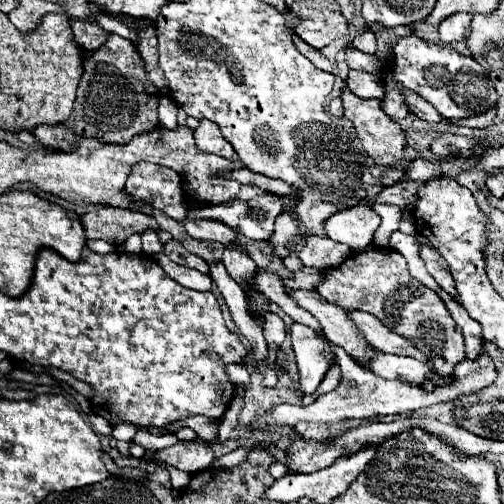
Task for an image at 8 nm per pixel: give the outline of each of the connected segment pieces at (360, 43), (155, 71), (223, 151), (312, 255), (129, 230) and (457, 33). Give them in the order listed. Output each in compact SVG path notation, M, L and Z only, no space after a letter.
M371 30L358 34L352 40L352 44L360 52L366 52L366 54L374 54L376 52L376 38Z
M120 14L118 20L120 20L122 24L126 24L126 26L130 26L130 28L138 34L138 40L136 40L134 44L136 44L136 50L138 50L138 54L142 56L142 60L144 60L144 64L146 64L146 72L148 72L148 78L152 80L152 84L154 84L158 90L166 88L168 82L166 82L166 78L164 78L164 74L162 74L162 70L160 70L160 66L158 66L156 26L150 24L150 26L146 26L144 30L138 30L138 28L132 26L136 20L130 18L128 14Z
M200 120L198 128L194 130L194 140L196 140L198 150L202 152L218 154L228 160L238 160L238 154L234 154L234 148L222 138L218 126L214 126L214 122L210 120Z
M306 236L306 244L298 256L304 262L304 266L330 270L334 266L340 266L340 262L350 256L350 248L346 244L334 242L330 238Z
M98 206L96 210L82 214L80 222L88 238L100 238L114 246L124 242L134 232L142 234L146 228L158 230L158 224L152 216L114 206Z
M454 14L446 20L440 22L440 40L444 44L454 44L454 42L462 42L466 40L466 34L470 34L470 14Z

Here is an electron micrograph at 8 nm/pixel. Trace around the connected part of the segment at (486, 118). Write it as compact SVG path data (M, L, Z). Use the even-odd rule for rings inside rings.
M492 108L492 110L484 112L484 114L480 114L480 116L470 116L470 118L458 120L458 122L454 122L454 124L458 124L458 126L468 126L468 128L488 128L488 126L492 124L494 116L496 116L496 110Z

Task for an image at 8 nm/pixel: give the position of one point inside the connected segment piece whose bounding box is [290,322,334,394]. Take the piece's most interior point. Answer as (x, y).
(312, 363)

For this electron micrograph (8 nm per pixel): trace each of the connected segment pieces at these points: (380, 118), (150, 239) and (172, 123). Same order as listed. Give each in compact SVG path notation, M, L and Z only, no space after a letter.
M342 88L342 104L344 104L344 116L354 124L358 140L362 142L366 154L376 164L398 166L406 158L406 148L408 148L406 132L394 120L390 120L390 116L382 110L382 100L378 100L378 98L366 100L366 98L356 96L350 88Z
M151 229L141 235L142 251L147 255L156 255L163 251L163 244L160 242L157 233Z
M162 96L162 98L160 98L158 118L160 118L160 124L166 126L166 128L176 128L176 126L178 126L178 122L176 122L176 104L174 104L174 98L170 98L170 96Z

